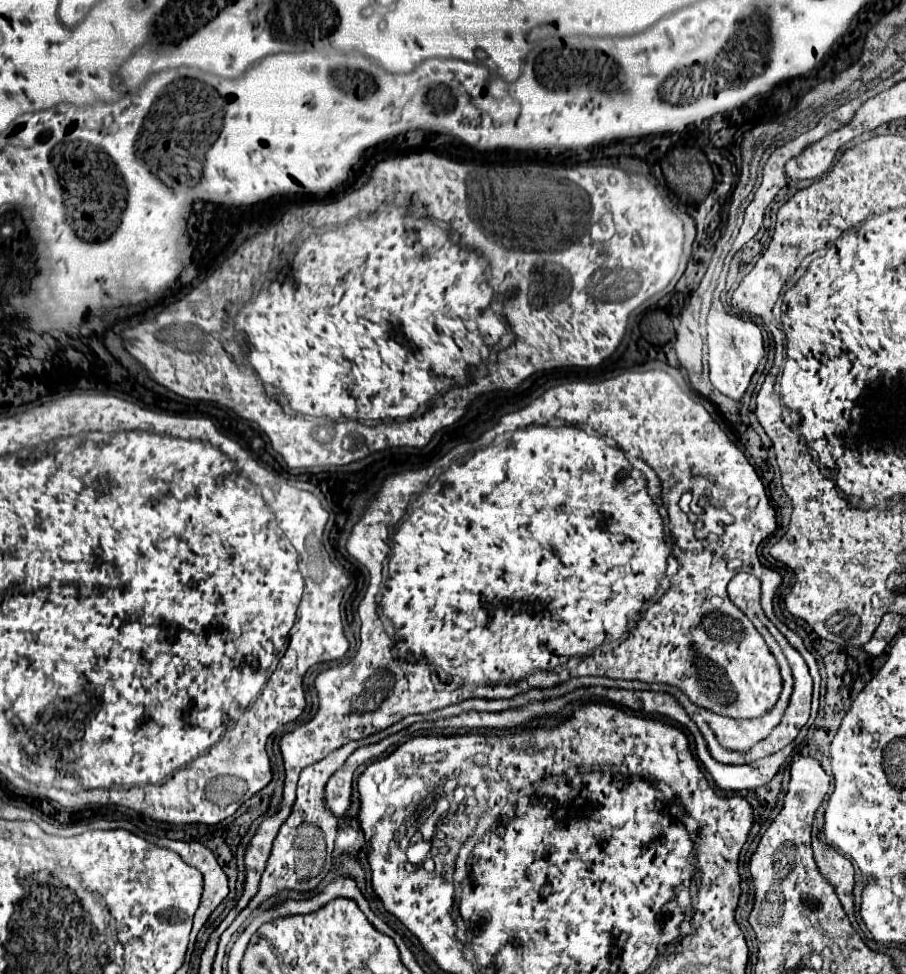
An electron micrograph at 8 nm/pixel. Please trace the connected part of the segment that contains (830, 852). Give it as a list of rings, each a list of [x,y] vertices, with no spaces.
[[[813,836],[813,852],[815,862],[821,870],[821,874],[835,886],[839,900],[845,904],[847,910],[853,906],[853,864],[841,856],[833,846]]]

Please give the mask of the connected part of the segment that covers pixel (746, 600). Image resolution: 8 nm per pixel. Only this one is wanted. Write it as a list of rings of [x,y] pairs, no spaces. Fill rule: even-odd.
[[[737,572],[737,576],[733,576],[733,580],[727,586],[727,594],[731,598],[731,602],[753,622],[753,626],[759,630],[763,624],[761,620],[755,616],[755,612],[751,610],[755,604],[759,604],[759,594],[761,594],[761,582],[747,572]]]

